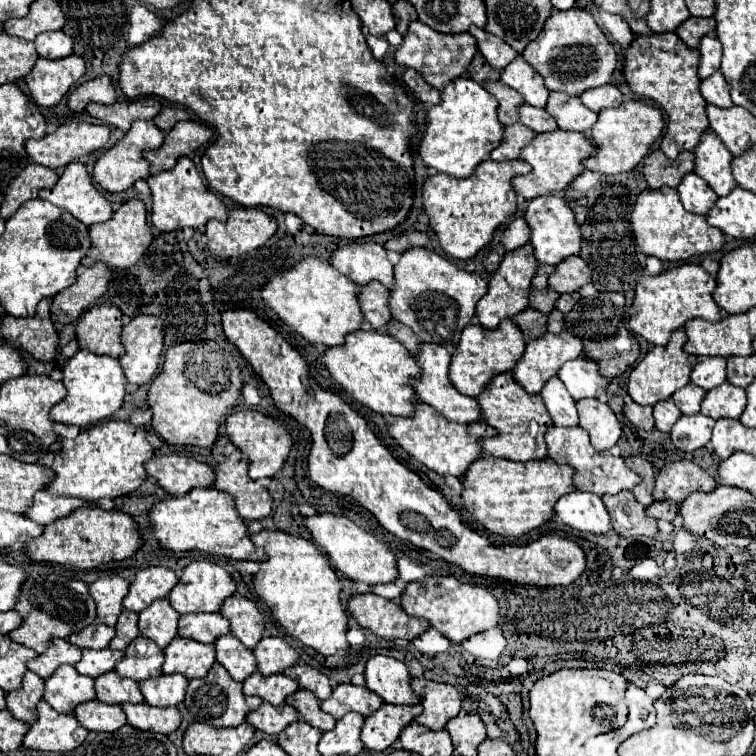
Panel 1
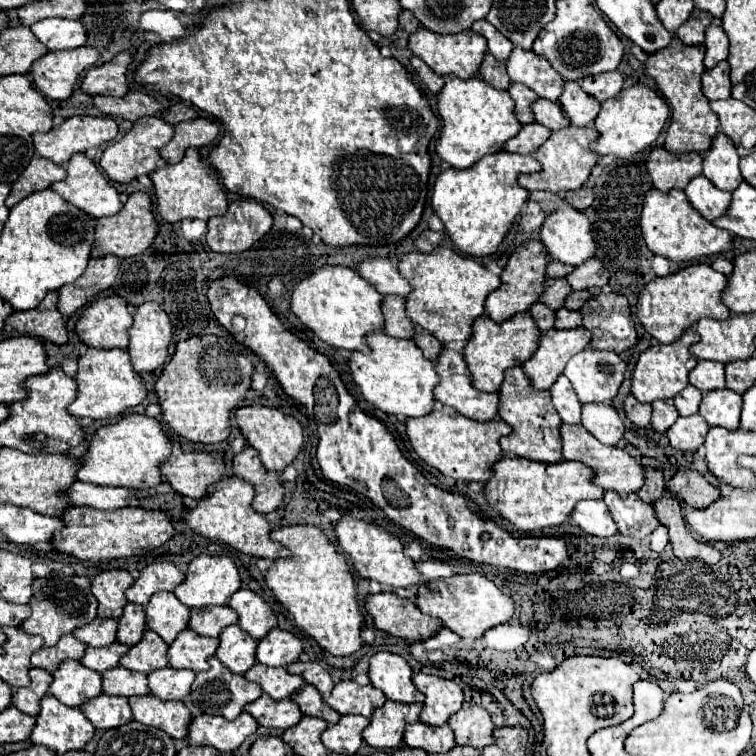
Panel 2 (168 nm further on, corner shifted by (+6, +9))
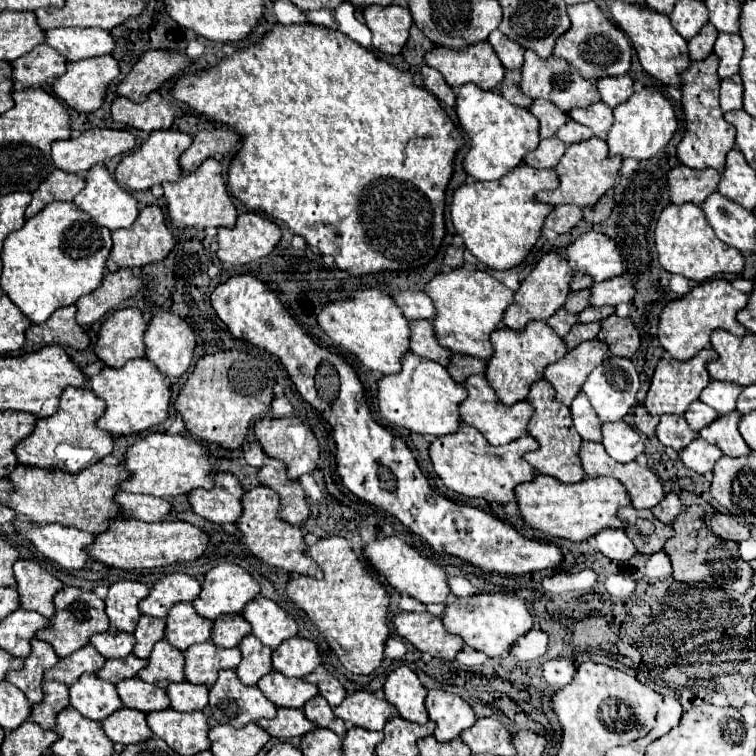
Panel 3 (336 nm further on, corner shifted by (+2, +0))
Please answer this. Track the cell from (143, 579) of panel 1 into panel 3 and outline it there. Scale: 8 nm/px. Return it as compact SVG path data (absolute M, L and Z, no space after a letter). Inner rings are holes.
M183 573L165 575L153 585L149 597L139 603L139 609L143 615L165 617L169 613L169 607L173 607L175 603L191 603L199 593L201 583L195 577Z

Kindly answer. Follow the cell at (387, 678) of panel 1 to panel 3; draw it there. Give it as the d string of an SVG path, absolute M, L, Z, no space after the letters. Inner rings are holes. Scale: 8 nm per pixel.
M399 667L387 677L385 697L391 705L397 707L403 719L419 725L429 721L425 709L427 689L421 685L419 677L409 667Z

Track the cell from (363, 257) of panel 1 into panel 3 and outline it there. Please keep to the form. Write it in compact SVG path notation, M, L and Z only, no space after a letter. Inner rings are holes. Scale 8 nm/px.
M397 291L397 293L393 293L393 299L403 309L405 317L409 321L417 321L417 319L433 321L437 315L433 301L423 291Z

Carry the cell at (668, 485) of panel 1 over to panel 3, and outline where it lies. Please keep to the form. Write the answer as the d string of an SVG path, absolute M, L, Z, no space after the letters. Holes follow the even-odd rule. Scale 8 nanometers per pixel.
M715 515L713 521L709 523L709 529L717 537L725 537L733 541L745 541L751 537L751 531L743 523L739 523L737 517L733 515Z

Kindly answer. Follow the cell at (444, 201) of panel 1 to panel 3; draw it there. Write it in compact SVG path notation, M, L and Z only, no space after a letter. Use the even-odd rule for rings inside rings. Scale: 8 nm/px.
M529 165L515 167L511 173L507 173L499 181L465 183L453 193L453 203L451 203L453 227L463 237L465 247L479 259L479 263L487 265L489 269L497 269L497 271L517 267L519 263L523 263L527 259L527 255L535 247L535 243L543 231L543 223L545 223L543 219L547 219L547 215L553 211L553 205L545 205L545 203L539 203L535 199L537 191L557 189L557 187L559 187L559 179L557 179L557 173L553 169L533 169Z

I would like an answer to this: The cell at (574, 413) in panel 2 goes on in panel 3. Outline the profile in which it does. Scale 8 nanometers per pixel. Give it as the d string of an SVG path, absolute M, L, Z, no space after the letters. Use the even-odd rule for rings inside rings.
M579 393L571 405L571 415L575 429L585 441L597 441L601 443L601 421L597 419L597 413L593 411L593 405L589 403L585 393Z

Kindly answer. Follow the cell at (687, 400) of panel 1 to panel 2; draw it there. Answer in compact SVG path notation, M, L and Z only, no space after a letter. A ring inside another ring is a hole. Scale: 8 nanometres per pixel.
M691 384L685 386L685 390L681 390L681 394L677 394L675 398L675 408L681 416L691 416L697 412L699 408L699 402L701 402L701 390L693 388Z

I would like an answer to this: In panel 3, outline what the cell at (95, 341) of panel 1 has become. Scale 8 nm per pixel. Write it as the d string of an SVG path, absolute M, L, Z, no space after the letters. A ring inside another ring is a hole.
M139 309L113 311L99 331L95 353L107 367L121 369L129 359L145 357L145 331L147 323Z

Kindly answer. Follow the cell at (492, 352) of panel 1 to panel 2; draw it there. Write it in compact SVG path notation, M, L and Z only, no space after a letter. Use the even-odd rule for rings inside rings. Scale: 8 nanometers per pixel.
M529 312L515 314L513 318L497 324L489 316L479 316L471 324L471 338L463 348L463 358L469 370L469 378L475 388L483 392L497 392L503 382L503 372L513 366L521 366L537 348L539 330Z

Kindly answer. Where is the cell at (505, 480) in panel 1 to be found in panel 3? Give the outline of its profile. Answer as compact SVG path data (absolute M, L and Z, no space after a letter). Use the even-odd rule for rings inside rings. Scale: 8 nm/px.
M537 475L533 481L517 485L515 495L517 495L517 503L519 503L519 509L521 509L521 515L523 515L525 523L531 529L539 529L539 531L549 533L553 537L561 537L561 539L581 543L581 541L587 541L589 537L597 535L597 531L601 531L605 527L611 527L611 529L627 529L629 527L625 521L619 519L617 511L625 505L631 505L631 499L625 491L625 485L619 479L613 479L613 477L595 477L595 479L587 477L581 483L565 485L565 483L561 483L561 481L557 481L549 475Z

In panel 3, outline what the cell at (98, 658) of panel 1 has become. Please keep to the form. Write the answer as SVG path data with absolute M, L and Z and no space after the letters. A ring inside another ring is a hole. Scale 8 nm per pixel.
M129 655L125 659L107 659L105 665L97 671L97 677L103 681L111 681L111 683L119 683L123 679L129 677L137 677L137 673L147 667L145 659L139 659L135 655Z

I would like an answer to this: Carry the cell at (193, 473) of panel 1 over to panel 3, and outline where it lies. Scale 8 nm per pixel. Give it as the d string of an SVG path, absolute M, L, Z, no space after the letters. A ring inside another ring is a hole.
M217 473L215 475L215 489L195 489L189 493L189 503L197 515L207 521L227 525L237 523L241 517L241 495L243 487L239 479L231 473Z

